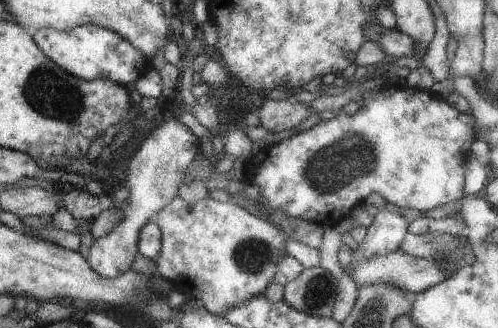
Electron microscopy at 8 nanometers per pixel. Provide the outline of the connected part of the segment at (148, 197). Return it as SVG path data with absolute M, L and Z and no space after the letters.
M176 118L164 121L140 143L126 169L125 186L130 189L130 195L122 206L122 221L110 233L101 238L90 239L85 246L87 262L96 275L117 278L130 270L136 252L139 251L137 245L140 230L157 211L178 195L178 188L183 184L184 170L196 159L199 149L200 138Z

